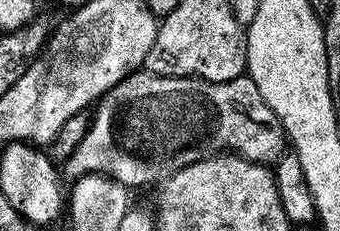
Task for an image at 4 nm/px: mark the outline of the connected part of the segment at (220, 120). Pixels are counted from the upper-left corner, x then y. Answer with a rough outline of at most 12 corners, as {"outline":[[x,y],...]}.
{"outline":[[129,72],[62,170],[148,186],[288,141],[251,78]]}

